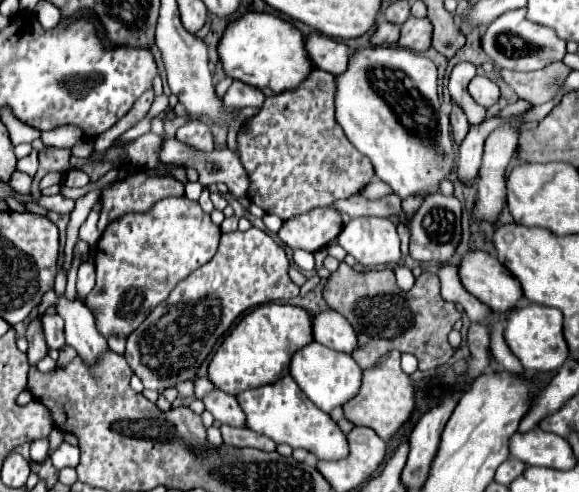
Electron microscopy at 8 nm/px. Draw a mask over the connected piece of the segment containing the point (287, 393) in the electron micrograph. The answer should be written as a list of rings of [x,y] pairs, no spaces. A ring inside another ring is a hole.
[[[284,376],[282,380],[246,390],[236,396],[240,408],[246,414],[248,428],[254,430],[256,434],[272,438],[276,444],[288,444],[292,448],[304,448],[310,454],[316,456],[316,460],[342,460],[350,454],[346,434],[340,430],[340,426],[332,420],[330,414],[318,410],[306,394],[298,388],[292,376]]]

